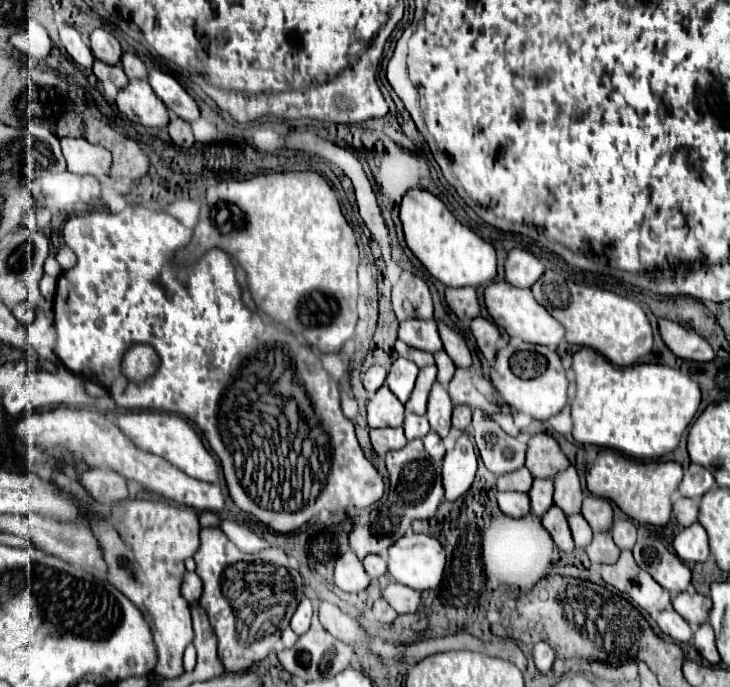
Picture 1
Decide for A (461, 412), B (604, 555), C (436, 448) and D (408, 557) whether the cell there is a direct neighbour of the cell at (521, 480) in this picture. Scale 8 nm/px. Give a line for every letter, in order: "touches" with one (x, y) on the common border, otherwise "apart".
A: apart
B: apart
C: apart
D: apart

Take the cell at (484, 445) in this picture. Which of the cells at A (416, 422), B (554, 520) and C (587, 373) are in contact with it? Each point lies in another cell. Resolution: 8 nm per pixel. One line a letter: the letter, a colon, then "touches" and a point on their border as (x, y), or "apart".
A: apart
B: apart
C: apart

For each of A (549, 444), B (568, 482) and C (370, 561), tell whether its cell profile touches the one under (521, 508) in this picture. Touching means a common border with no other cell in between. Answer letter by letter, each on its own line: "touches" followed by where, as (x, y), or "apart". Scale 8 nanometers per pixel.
A: apart
B: apart
C: apart

